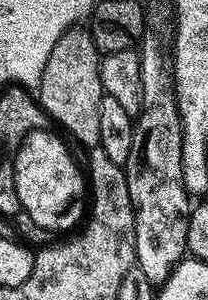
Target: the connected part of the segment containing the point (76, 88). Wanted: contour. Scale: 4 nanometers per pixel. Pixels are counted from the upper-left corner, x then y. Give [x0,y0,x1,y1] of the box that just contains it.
[36,30,104,149]

